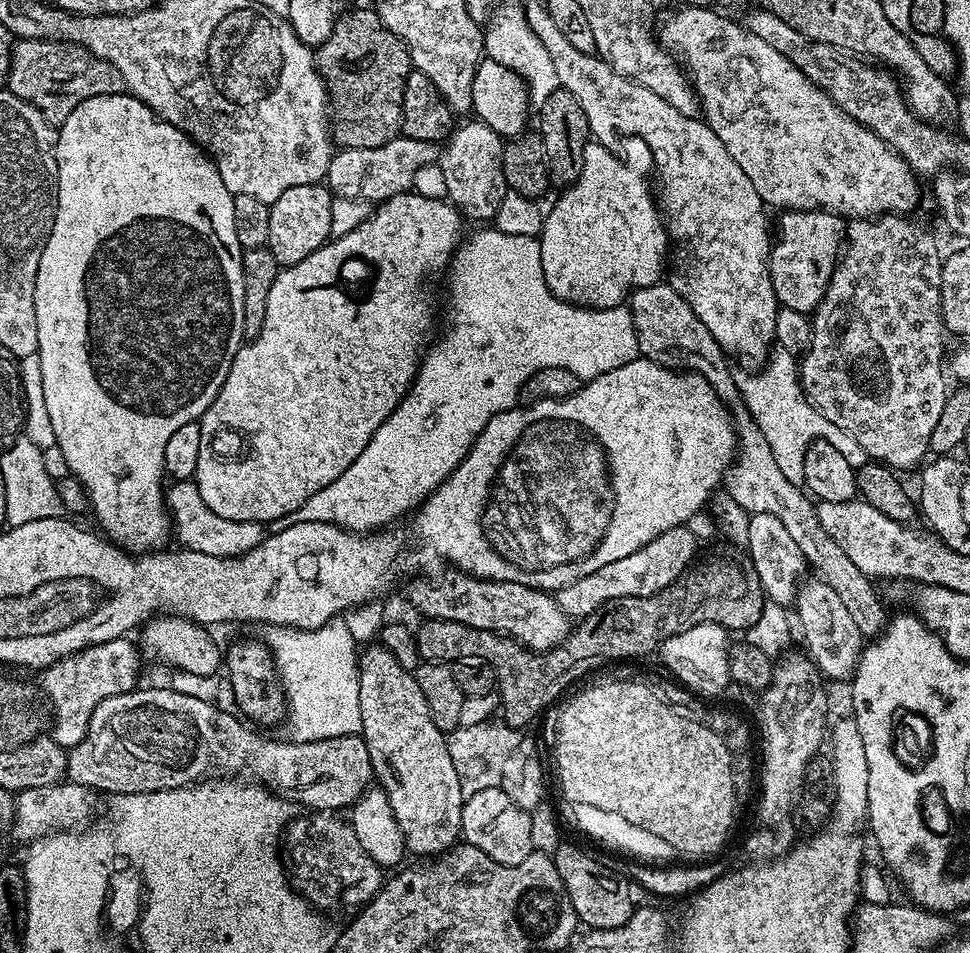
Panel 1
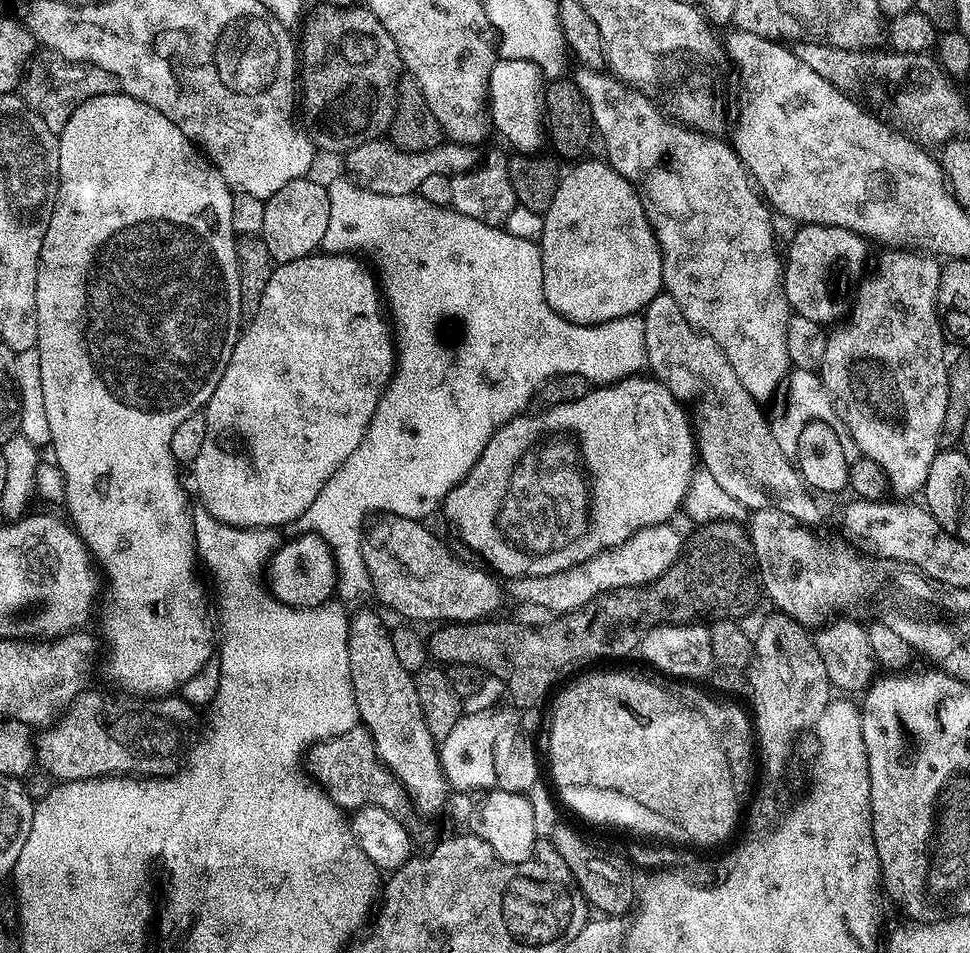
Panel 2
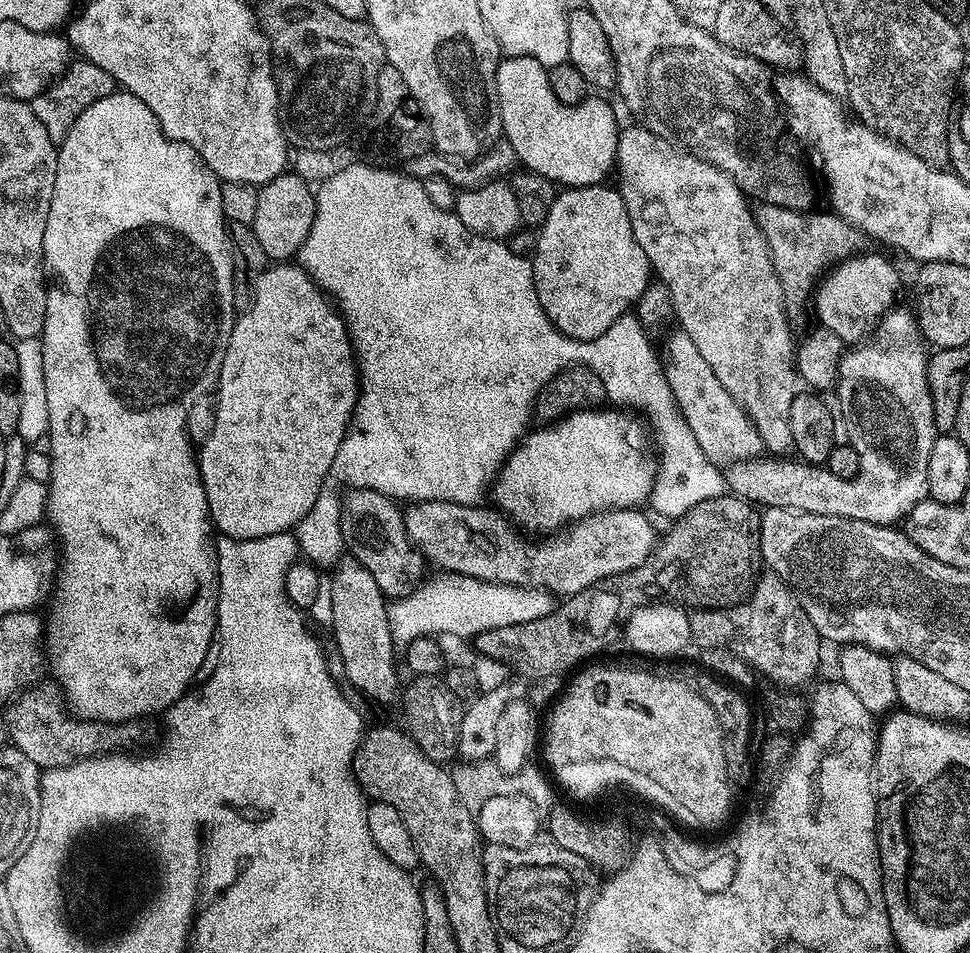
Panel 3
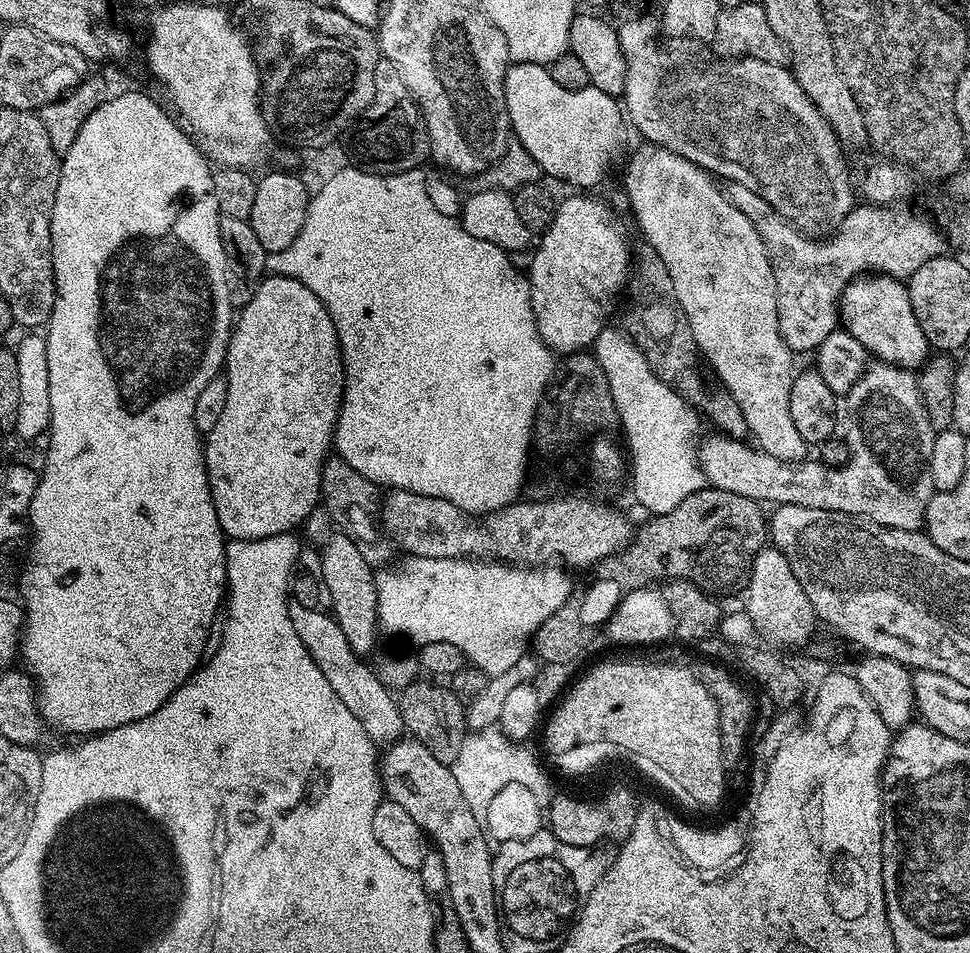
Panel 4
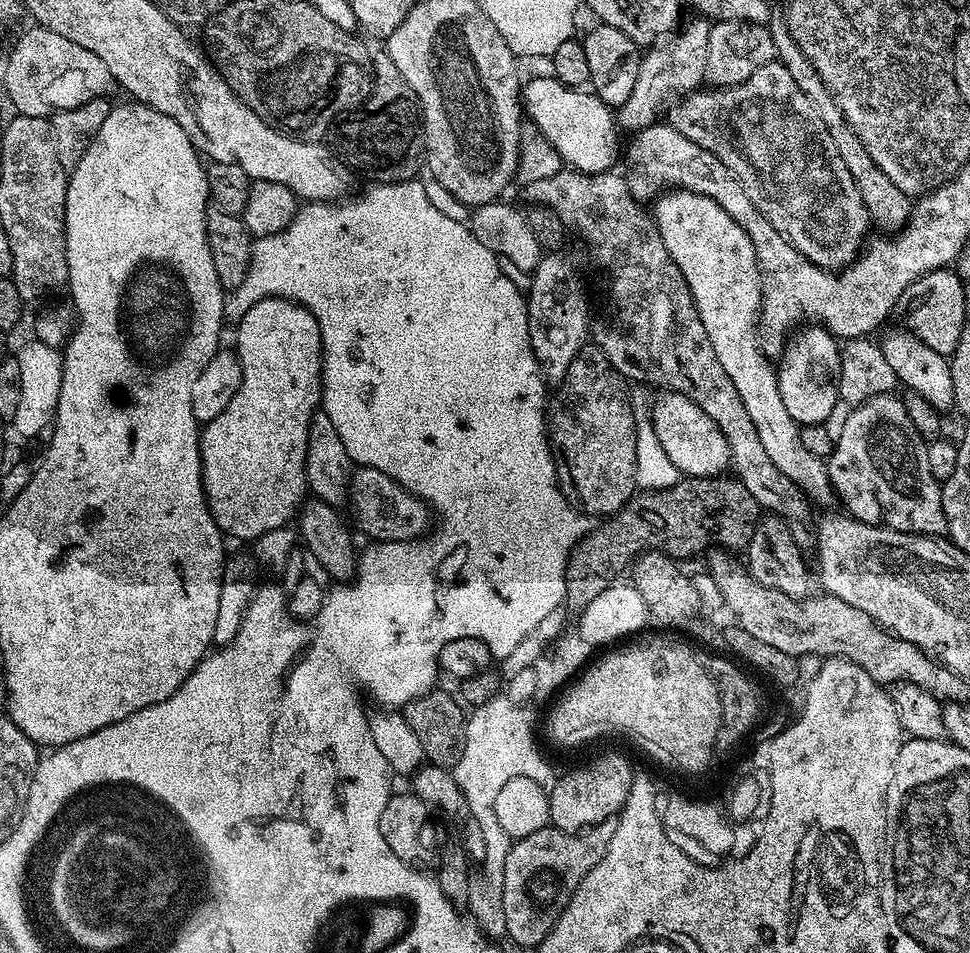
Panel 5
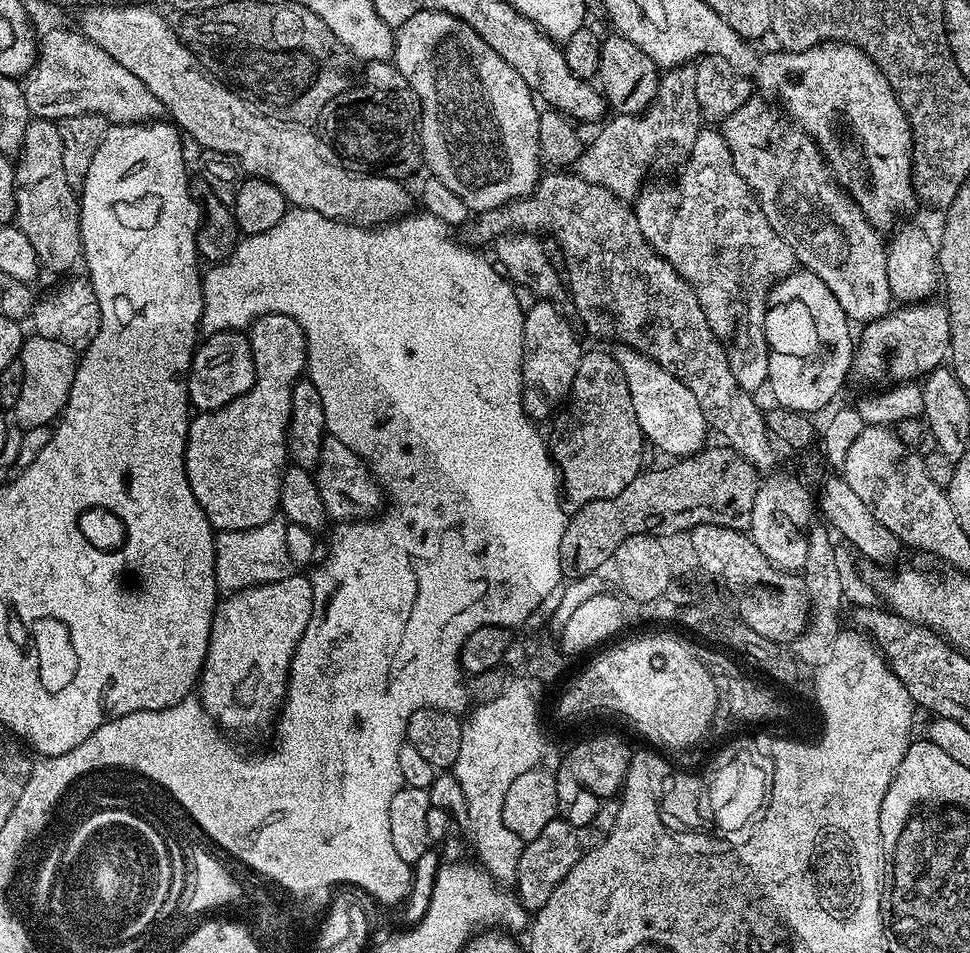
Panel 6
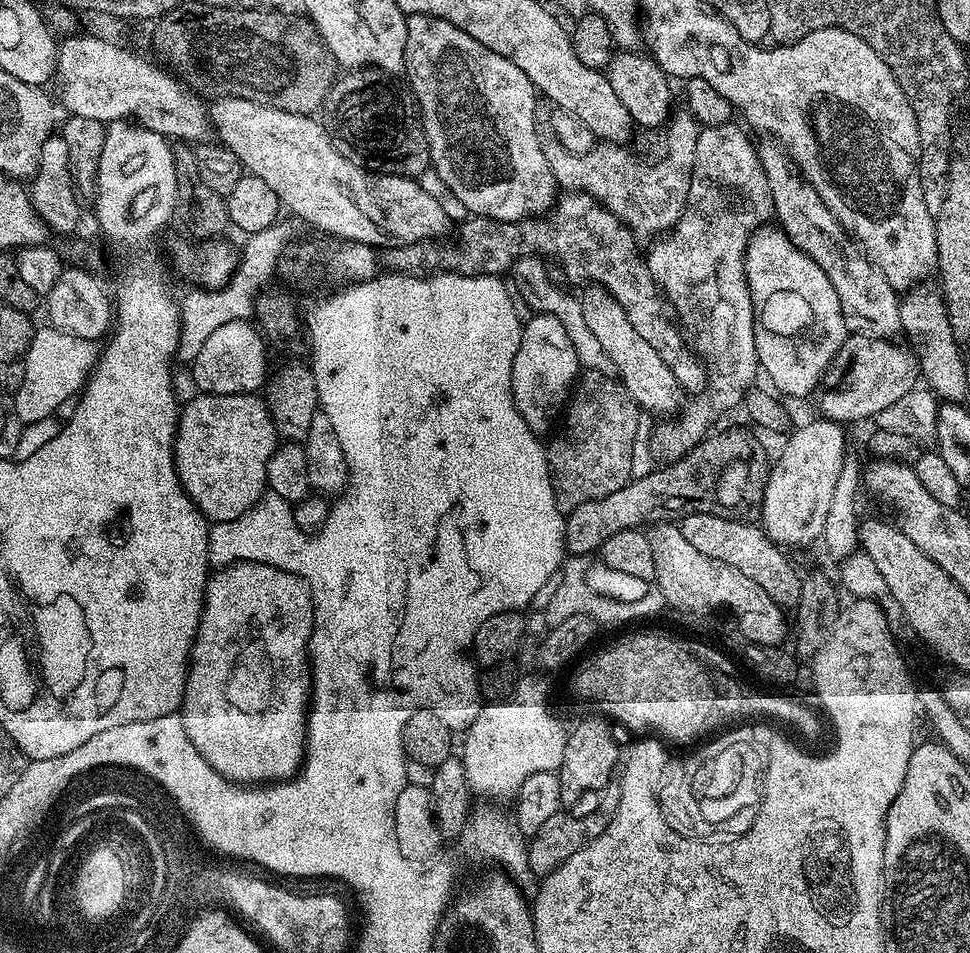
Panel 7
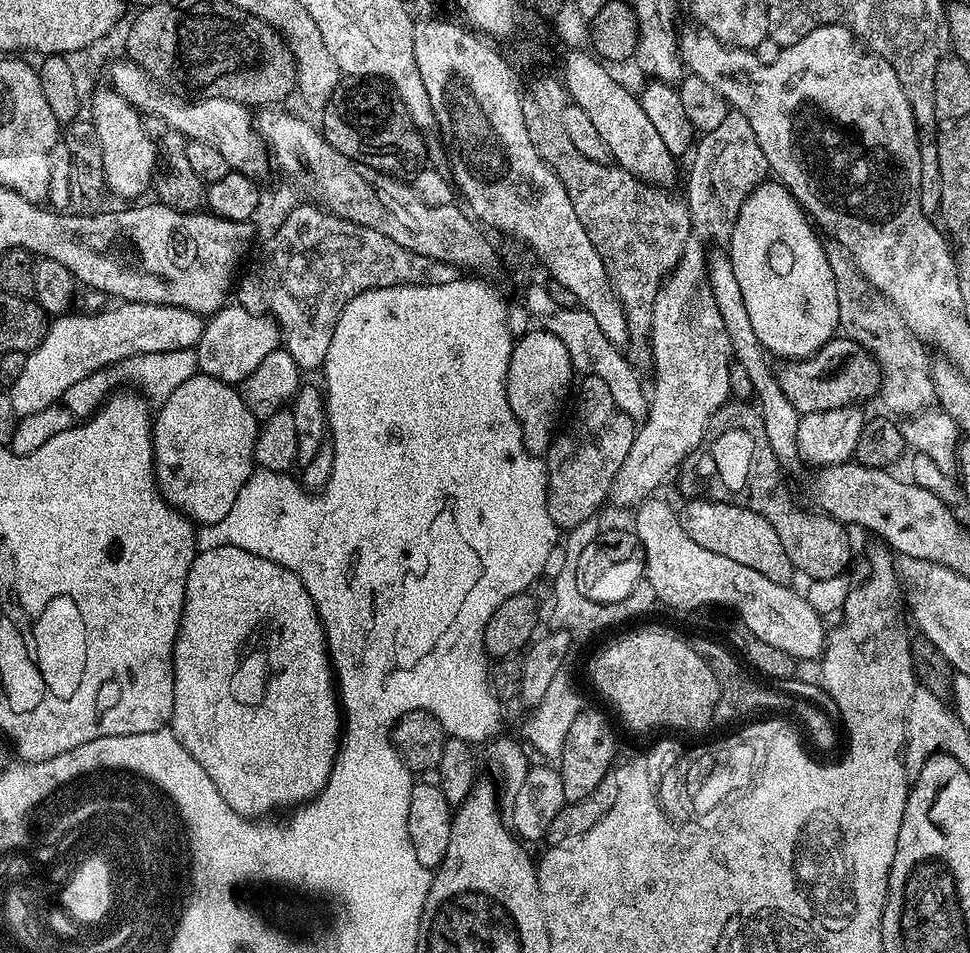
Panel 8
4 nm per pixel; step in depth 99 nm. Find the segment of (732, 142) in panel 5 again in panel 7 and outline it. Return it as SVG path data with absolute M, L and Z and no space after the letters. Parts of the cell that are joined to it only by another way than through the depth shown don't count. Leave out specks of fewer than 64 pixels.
M764 142L760 144L758 151L760 153L760 165L762 170L768 176L768 193L772 195L772 211L779 227L792 239L794 244L807 254L830 278L834 286L834 294L838 294L840 305L842 306L842 318L846 322L849 333L858 336L883 336L885 338L895 337L901 331L899 318L899 308L901 297L898 295L898 289L890 286L890 282L877 270L875 264L864 255L864 249L852 239L852 236L838 222L838 218L830 212L830 206L822 202L818 196L818 190L810 186L810 182L805 180L797 171L797 167L791 156L789 156L783 144L779 142Z

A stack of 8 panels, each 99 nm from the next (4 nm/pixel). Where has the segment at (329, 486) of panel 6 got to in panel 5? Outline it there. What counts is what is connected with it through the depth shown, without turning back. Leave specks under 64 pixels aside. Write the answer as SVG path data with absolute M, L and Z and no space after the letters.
M364 465L352 473L349 505L356 509L354 518L357 528L374 542L419 539L429 531L428 524L432 522L431 511L415 493L406 491L382 471Z

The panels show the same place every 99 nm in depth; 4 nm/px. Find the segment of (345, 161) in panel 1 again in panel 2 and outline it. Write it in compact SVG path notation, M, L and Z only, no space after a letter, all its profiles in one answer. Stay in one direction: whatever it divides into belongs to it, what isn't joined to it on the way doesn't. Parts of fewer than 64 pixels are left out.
M380 138L367 140L362 146L346 153L348 168L352 171L351 179L374 194L410 196L419 193L422 182L426 182L430 174L442 174L449 178L461 176L471 172L482 160L481 149L471 144L445 142L425 152L401 152L395 144L384 142Z

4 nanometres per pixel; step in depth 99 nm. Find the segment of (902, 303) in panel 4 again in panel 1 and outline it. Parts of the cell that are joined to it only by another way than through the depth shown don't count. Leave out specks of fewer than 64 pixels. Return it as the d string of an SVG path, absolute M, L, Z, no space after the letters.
M785 211L780 225L774 228L774 243L768 253L770 282L774 286L779 307L798 310L805 314L816 311L828 289L832 271L840 258L846 235L845 217L832 212Z

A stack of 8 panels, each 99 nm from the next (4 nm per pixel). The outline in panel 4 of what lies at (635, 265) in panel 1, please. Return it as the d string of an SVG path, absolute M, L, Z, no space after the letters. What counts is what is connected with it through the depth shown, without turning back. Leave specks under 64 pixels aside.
M578 194L582 196L568 196L564 201L560 200L556 205L556 213L553 215L553 222L539 237L540 245L536 248L536 253L532 256L532 272L527 273L528 285L532 291L532 309L536 315L536 325L538 326L538 334L556 354L571 354L581 350L588 350L595 345L597 338L602 334L602 330L609 327L612 311L616 308L616 295L620 291L625 291L626 285L630 280L630 269L634 264L634 252L628 249L628 236L624 233L624 228L620 225L620 220L616 216L612 216L612 212L600 200L588 196L592 194Z

